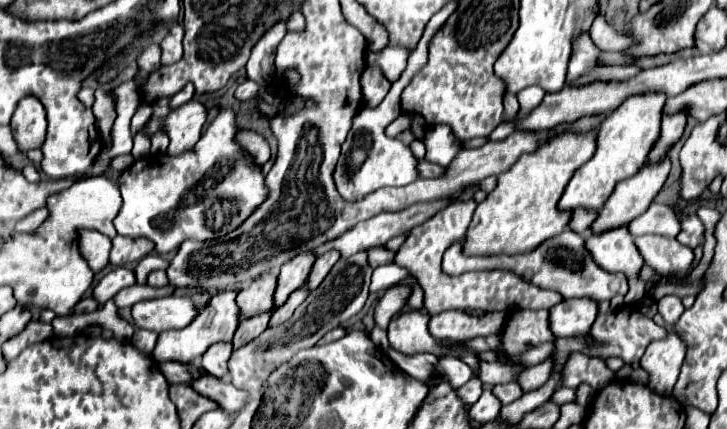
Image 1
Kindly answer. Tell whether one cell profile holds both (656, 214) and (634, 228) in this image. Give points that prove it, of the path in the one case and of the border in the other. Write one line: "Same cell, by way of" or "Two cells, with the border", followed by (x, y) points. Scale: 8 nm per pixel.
Same cell, by way of (645, 221)

